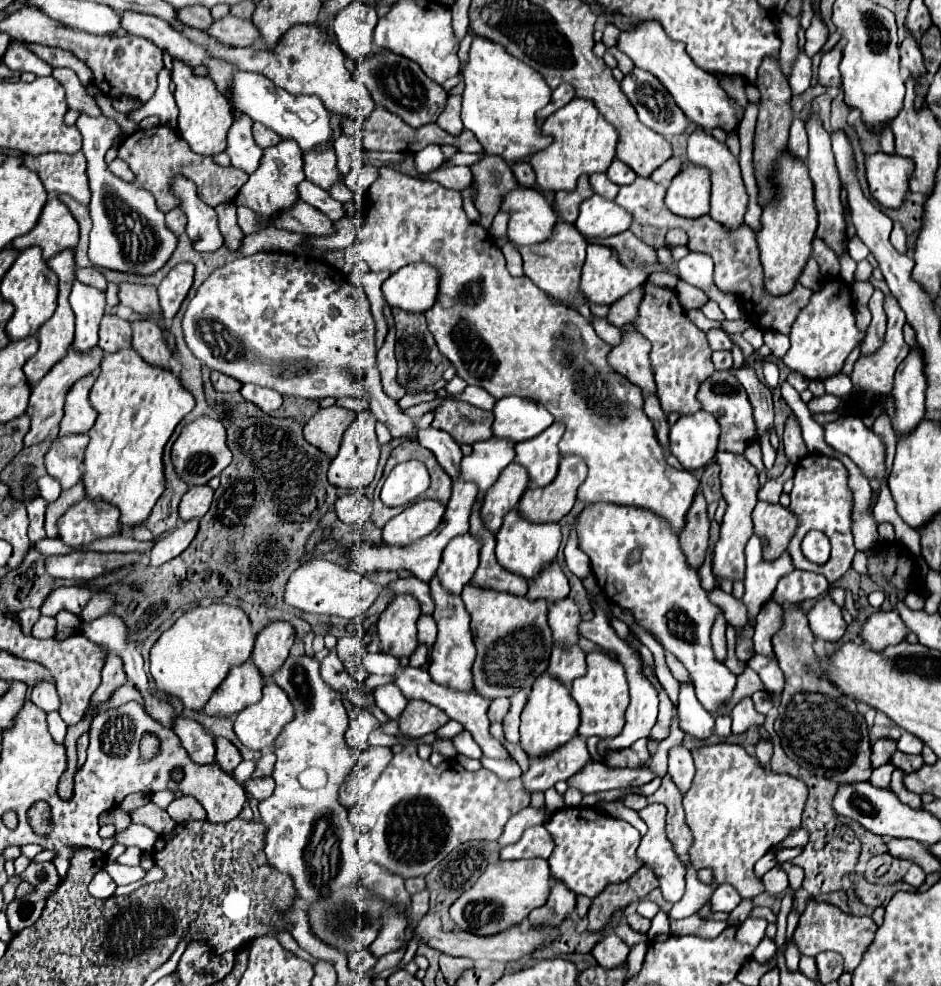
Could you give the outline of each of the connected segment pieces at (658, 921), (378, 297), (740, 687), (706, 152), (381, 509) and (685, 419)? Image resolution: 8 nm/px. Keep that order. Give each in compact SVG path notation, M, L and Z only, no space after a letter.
M659 911L653 918L651 927L647 932L649 941L664 941L670 936L670 924L665 912Z
M353 272L349 278L357 288L361 288L367 294L367 298L371 302L371 314L373 314L375 324L377 324L377 348L381 348L383 340L385 340L385 332L387 332L385 318L383 318L383 312L381 312L381 308L385 304L381 284L383 284L383 280L389 278L389 272L367 272L367 274Z
M747 668L739 678L737 678L737 688L735 688L735 692L733 692L733 700L731 700L731 708L741 700L741 698L745 698L745 696L751 696L753 692L757 691L766 691L765 687L761 680L759 680L759 676L751 670L751 668Z
M697 128L691 136L689 136L689 146L687 146L687 158L691 164L695 166L705 166L711 170L711 212L709 216L719 222L723 228L727 230L737 230L743 224L743 216L747 212L747 192L745 192L745 184L741 180L741 170L739 170L739 162L731 156L729 148L721 142L717 142L713 136L709 136L705 130Z
M377 488L377 492L375 492L375 504L373 504L373 514L371 514L371 520L375 522L375 526L377 528L383 528L393 516L397 516L401 512L401 508L397 506L397 508L389 508L389 506L385 506L381 500L379 500L379 488Z
M699 410L689 416L681 416L671 426L671 454L681 462L685 470L697 470L707 466L717 454L717 440L721 428L715 416Z

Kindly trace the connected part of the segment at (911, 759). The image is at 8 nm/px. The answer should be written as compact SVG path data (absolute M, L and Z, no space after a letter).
M895 750L889 762L891 762L897 770L901 770L901 772L905 772L905 774L911 774L911 772L915 772L915 770L921 768L923 758L921 758L921 756L909 756L909 754L903 754L903 752Z

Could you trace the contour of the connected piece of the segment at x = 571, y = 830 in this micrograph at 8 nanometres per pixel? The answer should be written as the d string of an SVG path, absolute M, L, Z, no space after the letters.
M577 806L555 810L545 828L555 840L555 850L549 856L551 878L563 882L575 896L593 898L609 884L621 884L629 880L629 876L641 868L641 860L635 856L641 836L625 820L603 814L595 808Z

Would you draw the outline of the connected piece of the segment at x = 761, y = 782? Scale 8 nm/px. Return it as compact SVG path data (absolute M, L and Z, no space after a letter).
M735 744L703 746L693 752L693 758L697 772L691 790L683 796L685 822L693 834L689 860L697 870L713 868L713 886L731 884L741 894L741 898L755 898L757 894L765 892L765 886L761 878L755 876L753 866L775 844L785 840L785 836L793 828L797 828L797 824L801 824L801 812L807 800L807 786L793 776L773 774L769 768L761 768L755 758L751 758L741 746Z

